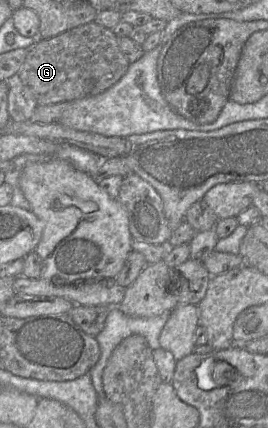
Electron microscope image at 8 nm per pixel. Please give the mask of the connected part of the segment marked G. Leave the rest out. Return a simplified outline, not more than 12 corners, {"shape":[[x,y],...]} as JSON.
{"shape":[[91,22],[29,48],[38,106],[98,95],[129,61]]}

